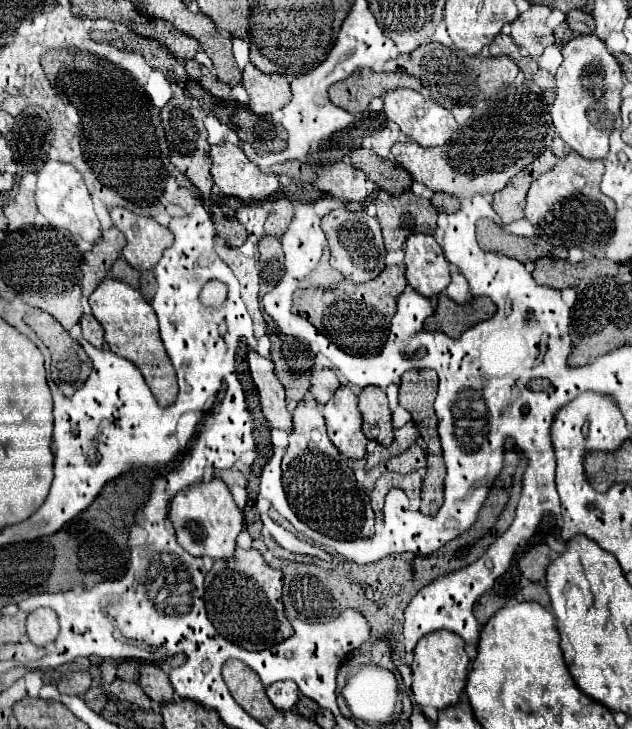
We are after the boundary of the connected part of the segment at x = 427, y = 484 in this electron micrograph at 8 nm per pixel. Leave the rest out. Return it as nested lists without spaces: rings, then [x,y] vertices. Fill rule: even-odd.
[[[432,459],[428,463],[428,473],[424,477],[422,485],[422,507],[420,511],[424,515],[436,515],[444,501],[444,475],[446,467],[440,459]]]

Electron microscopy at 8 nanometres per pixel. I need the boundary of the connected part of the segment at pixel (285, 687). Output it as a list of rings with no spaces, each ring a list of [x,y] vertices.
[[[278,681],[266,689],[266,695],[276,709],[288,711],[298,703],[300,691],[298,691],[298,685],[294,681]]]

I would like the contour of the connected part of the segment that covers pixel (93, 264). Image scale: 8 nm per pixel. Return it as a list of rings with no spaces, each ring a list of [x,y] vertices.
[[[108,229],[102,233],[102,241],[94,245],[90,253],[84,253],[84,277],[82,277],[82,293],[88,297],[98,283],[108,275],[112,263],[120,257],[126,245],[126,237],[118,229]]]

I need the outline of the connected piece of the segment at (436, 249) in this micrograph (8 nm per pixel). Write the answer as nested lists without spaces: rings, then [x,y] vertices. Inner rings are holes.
[[[416,233],[408,237],[404,251],[408,285],[424,297],[440,295],[450,283],[450,271],[436,239],[430,233]]]

